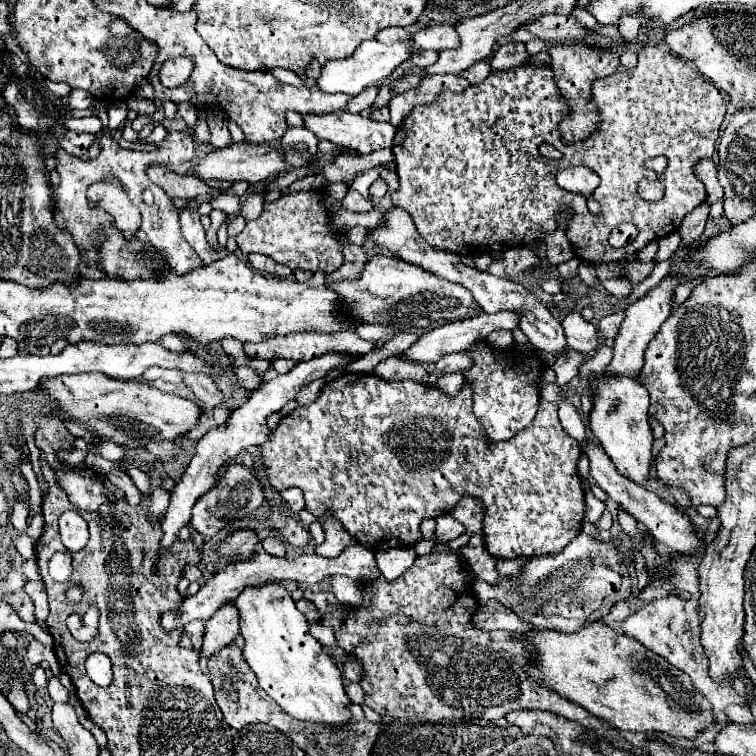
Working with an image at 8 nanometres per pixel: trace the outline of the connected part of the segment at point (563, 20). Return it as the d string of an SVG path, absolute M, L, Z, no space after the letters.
M543 14L535 18L533 22L523 24L521 28L515 28L509 38L515 42L529 42L533 36L545 38L549 42L561 42L561 40L581 40L587 36L587 30L573 18L573 16L561 16L561 14Z

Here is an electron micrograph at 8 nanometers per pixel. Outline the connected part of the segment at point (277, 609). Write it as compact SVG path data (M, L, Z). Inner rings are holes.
M281 582L263 586L247 586L235 600L239 610L241 636L245 638L243 656L255 672L259 686L293 718L341 726L351 720L345 710L349 698L345 694L343 674L319 640L309 632L305 616L297 610L293 598Z

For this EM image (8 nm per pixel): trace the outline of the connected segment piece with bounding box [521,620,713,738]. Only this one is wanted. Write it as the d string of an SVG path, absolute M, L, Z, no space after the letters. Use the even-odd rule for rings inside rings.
M601 620L573 634L557 630L541 632L539 628L533 628L521 634L521 638L533 648L533 656L527 664L533 680L555 690L559 696L585 708L613 728L695 738L697 732L705 730L713 720L711 704L693 688L687 674L631 636L615 632Z

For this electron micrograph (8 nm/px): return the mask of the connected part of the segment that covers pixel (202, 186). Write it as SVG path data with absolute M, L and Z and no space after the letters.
M151 164L147 168L147 176L151 182L161 186L173 198L197 198L197 196L221 196L223 190L209 188L205 180L197 176L179 176L175 172L167 172L159 164Z

